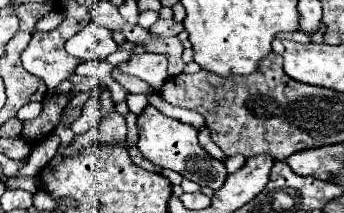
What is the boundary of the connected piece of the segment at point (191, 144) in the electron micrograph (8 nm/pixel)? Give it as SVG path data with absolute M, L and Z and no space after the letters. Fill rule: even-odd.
M146 106L138 116L138 136L140 136L138 150L152 164L158 164L166 170L180 172L184 178L194 180L200 186L210 186L214 190L224 186L224 180L228 176L226 166L206 154L206 150L198 144L198 130L192 128L190 124L168 118L154 106Z

